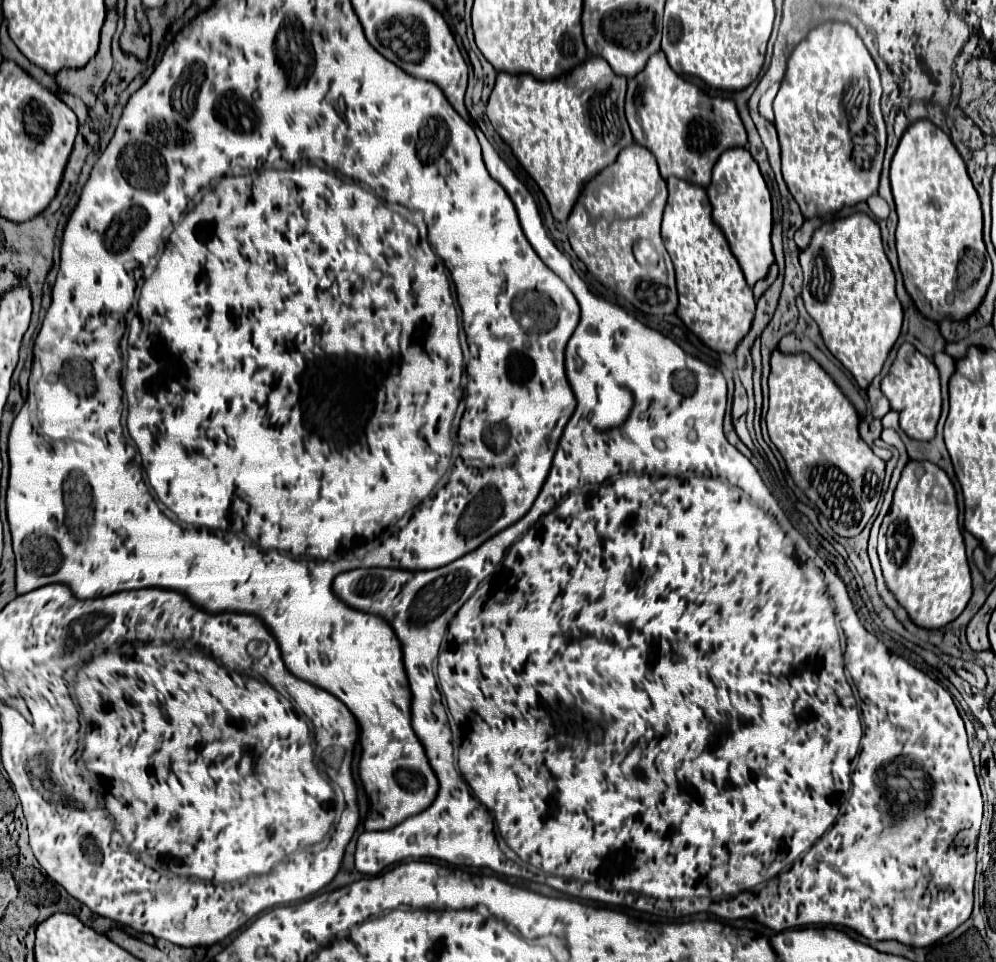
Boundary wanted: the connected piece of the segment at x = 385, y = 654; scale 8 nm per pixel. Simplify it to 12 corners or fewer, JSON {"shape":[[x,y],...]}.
{"shape":[[332,591],[313,634],[275,636],[359,724],[365,830],[439,784],[411,728],[397,636]]}

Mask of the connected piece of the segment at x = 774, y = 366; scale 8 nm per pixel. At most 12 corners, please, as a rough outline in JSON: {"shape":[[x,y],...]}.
{"shape":[[771,352],[767,430],[835,534],[875,512],[885,464],[807,352]]}

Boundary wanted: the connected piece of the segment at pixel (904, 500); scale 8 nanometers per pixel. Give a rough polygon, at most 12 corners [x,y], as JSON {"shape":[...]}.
{"shape":[[907,462],[879,530],[885,582],[923,628],[971,598],[957,494]]}

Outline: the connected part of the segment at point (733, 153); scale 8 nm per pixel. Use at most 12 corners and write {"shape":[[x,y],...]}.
{"shape":[[747,148],[723,152],[713,222],[753,288],[767,278],[771,194]]}

